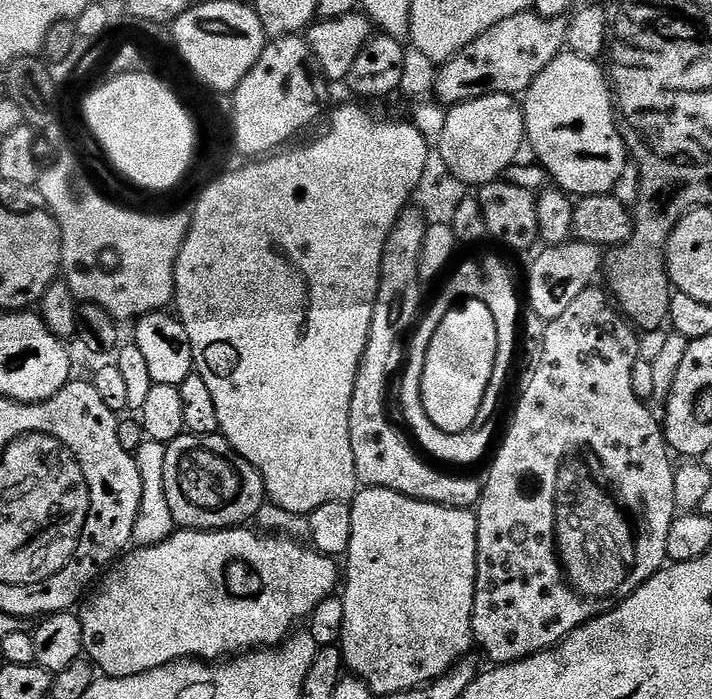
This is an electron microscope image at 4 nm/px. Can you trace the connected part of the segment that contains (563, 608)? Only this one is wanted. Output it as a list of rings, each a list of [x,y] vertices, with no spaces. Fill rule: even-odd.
[[[593,286],[582,290],[582,294],[578,294],[578,298],[574,298],[574,302],[570,302],[569,308],[563,314],[558,314],[558,318],[547,321],[544,332],[544,345],[540,348],[540,361],[536,364],[536,369],[532,372],[532,377],[528,380],[528,385],[524,388],[524,393],[520,396],[520,401],[516,404],[516,413],[512,416],[512,425],[508,428],[508,433],[504,436],[504,445],[500,448],[500,453],[496,456],[496,461],[492,464],[492,469],[488,472],[488,481],[485,479],[482,484],[480,494],[480,502],[475,509],[476,513],[476,593],[474,594],[474,610],[472,611],[472,638],[477,649],[481,648],[486,655],[493,661],[493,665],[499,666],[502,664],[513,664],[519,660],[525,660],[527,656],[533,656],[539,652],[545,652],[548,648],[555,648],[560,641],[565,640],[569,634],[576,628],[580,628],[587,620],[594,620],[604,612],[608,612],[612,608],[617,608],[619,604],[633,596],[635,592],[647,582],[661,568],[665,567],[668,560],[667,554],[667,538],[669,537],[672,521],[678,515],[678,509],[674,502],[674,474],[676,468],[672,464],[673,457],[670,455],[668,441],[664,438],[664,430],[661,421],[654,413],[648,409],[649,405],[645,401],[638,398],[638,394],[634,394],[634,382],[632,381],[632,371],[634,370],[634,362],[641,359],[640,340],[637,329],[617,309],[614,307],[613,301],[610,299],[609,293],[603,287]]]

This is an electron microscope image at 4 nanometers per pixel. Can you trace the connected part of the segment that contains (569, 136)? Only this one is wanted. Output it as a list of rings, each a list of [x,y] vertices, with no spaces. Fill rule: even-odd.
[[[565,50],[554,58],[554,62],[550,62],[550,66],[546,66],[546,70],[542,70],[542,74],[538,74],[538,78],[534,78],[522,96],[524,131],[527,143],[530,148],[532,144],[536,151],[535,159],[563,191],[576,198],[611,193],[630,160],[614,111],[614,93],[605,69],[600,66],[595,60],[587,60]]]

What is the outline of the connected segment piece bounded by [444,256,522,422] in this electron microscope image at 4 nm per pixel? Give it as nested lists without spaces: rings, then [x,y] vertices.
[[[488,256],[481,264],[475,264],[468,260],[452,276],[452,281],[445,287],[445,295],[451,292],[458,293],[460,301],[467,300],[466,293],[472,292],[469,299],[478,302],[486,302],[490,306],[490,314],[494,314],[494,326],[498,326],[498,354],[496,355],[496,375],[495,383],[486,390],[486,398],[482,398],[480,407],[480,420],[491,421],[490,418],[496,412],[496,407],[500,404],[500,395],[503,394],[504,384],[508,380],[508,367],[512,364],[512,359],[516,356],[516,331],[520,328],[520,304],[522,308],[522,296],[516,293],[516,284],[512,281],[512,276],[508,273],[508,268],[496,256]]]

